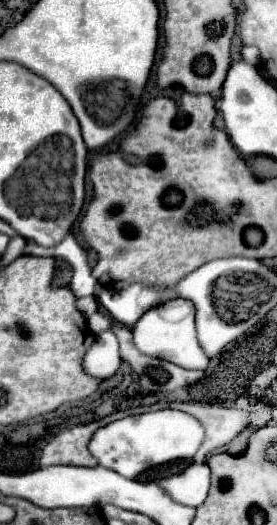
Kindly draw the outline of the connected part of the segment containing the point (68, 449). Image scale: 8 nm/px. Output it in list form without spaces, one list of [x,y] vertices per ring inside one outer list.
[[[140,406],[140,408],[128,408],[128,410],[122,410],[122,412],[114,412],[106,418],[100,418],[100,420],[94,420],[90,424],[84,424],[84,426],[74,426],[74,428],[68,428],[64,432],[60,432],[58,436],[54,436],[42,450],[42,456],[40,456],[40,466],[94,466],[98,462],[94,462],[94,458],[90,456],[88,452],[88,442],[92,438],[92,434],[118,420],[118,418],[124,418],[124,416],[130,416],[130,414],[140,414],[148,408]]]

